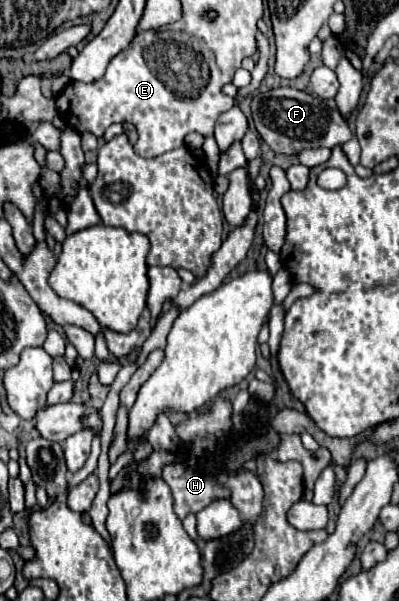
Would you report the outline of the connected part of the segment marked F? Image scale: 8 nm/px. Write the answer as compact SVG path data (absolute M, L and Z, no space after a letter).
M292 87L270 89L266 93L260 91L252 93L250 111L258 135L276 153L296 155L302 149L314 149L314 147L332 149L352 139L352 131L346 119L336 109L332 109L324 99Z

